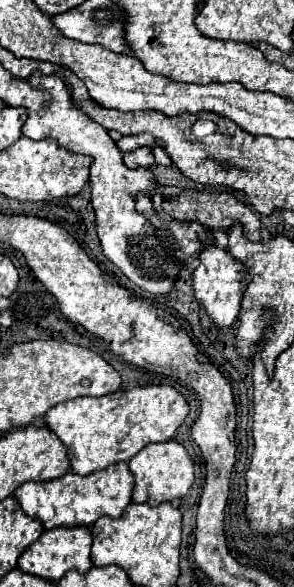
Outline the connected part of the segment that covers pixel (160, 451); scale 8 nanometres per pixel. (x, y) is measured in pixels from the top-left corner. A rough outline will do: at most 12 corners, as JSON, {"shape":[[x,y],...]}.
{"shape":[[170,440],[144,446],[128,468],[134,504],[188,494],[194,462]]}

